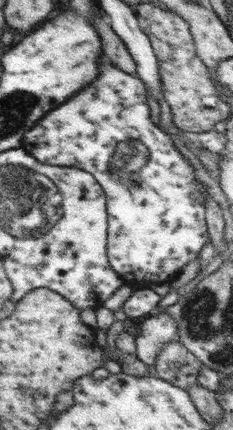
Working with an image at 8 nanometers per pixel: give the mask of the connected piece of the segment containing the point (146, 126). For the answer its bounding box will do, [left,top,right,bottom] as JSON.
[21,56,211,285]

